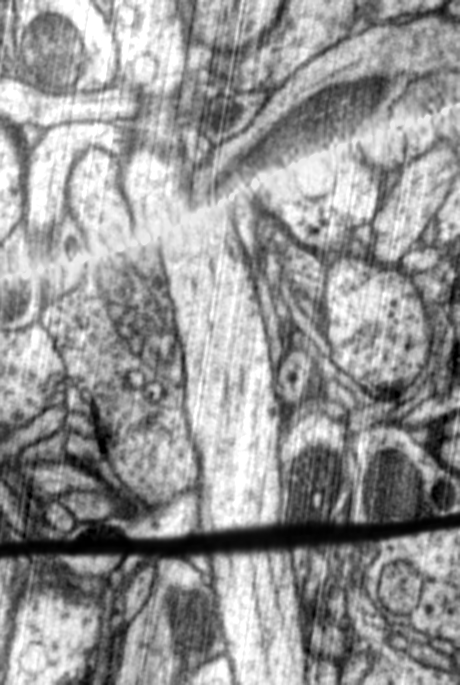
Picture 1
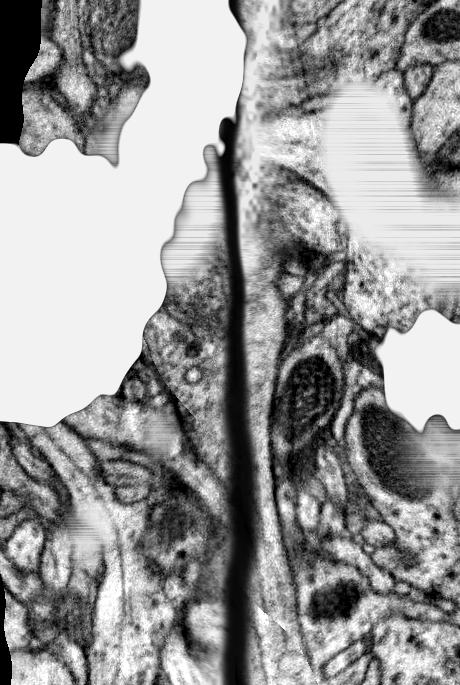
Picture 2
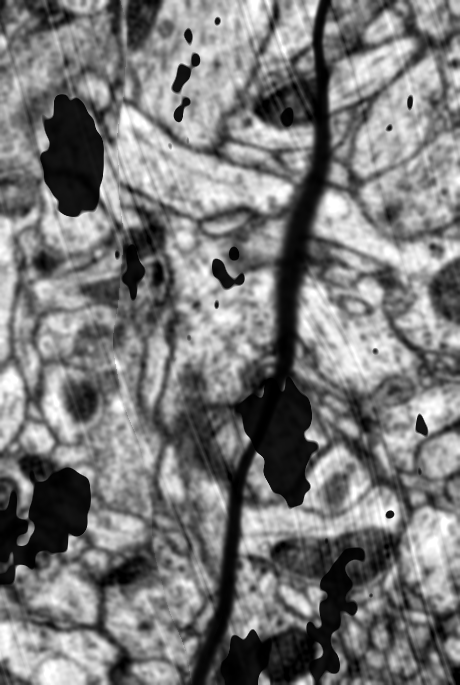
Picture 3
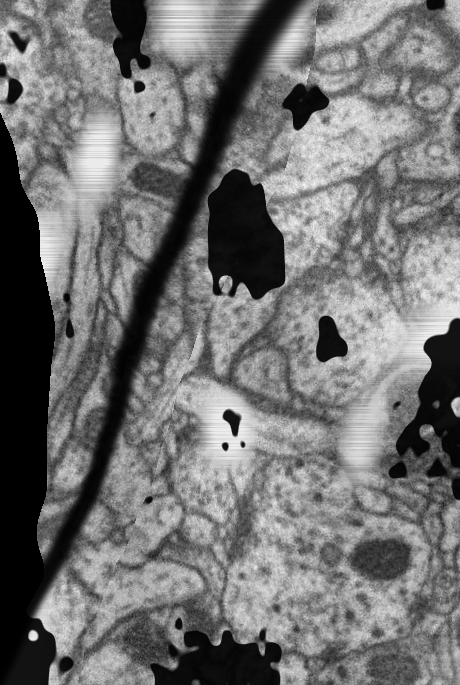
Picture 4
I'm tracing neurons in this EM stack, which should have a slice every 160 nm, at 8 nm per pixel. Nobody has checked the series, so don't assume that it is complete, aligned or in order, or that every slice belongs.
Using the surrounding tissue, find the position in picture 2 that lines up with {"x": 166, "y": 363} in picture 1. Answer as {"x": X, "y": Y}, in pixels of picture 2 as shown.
{"x": 213, "y": 313}

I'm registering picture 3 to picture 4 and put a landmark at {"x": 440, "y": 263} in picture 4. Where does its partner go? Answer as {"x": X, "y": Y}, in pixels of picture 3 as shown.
{"x": 350, "y": 364}

